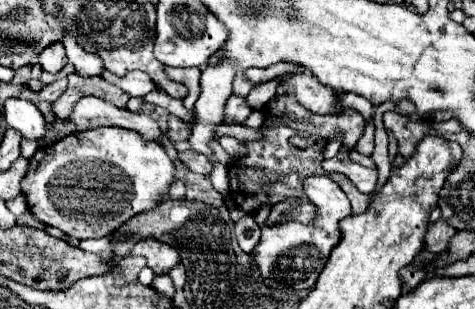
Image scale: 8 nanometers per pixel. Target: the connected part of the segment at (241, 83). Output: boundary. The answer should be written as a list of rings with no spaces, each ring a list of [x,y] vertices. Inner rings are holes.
[[[239,72],[233,80],[233,94],[239,94],[239,96],[247,96],[247,92],[253,88],[253,84],[245,78],[243,72]]]

